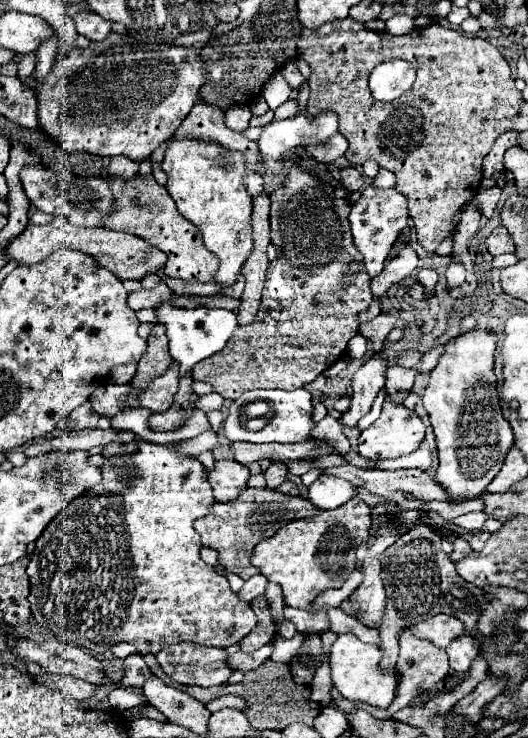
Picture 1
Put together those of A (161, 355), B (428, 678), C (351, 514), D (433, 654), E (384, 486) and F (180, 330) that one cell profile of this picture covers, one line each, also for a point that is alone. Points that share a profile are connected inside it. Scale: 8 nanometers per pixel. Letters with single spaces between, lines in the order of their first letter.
A
B D
C
E
F

